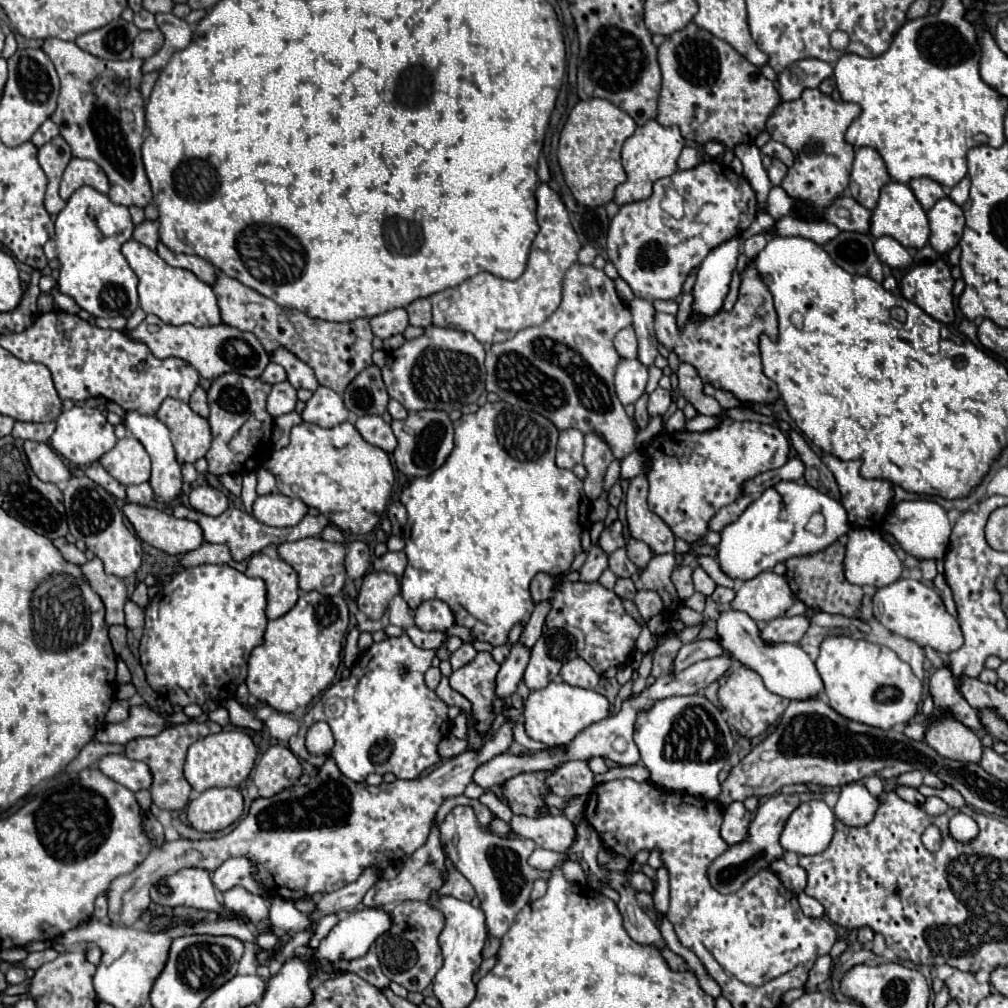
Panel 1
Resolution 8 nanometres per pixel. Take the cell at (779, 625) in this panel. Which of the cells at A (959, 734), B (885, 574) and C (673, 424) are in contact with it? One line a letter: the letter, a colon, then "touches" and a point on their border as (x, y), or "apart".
A: apart
B: apart
C: apart

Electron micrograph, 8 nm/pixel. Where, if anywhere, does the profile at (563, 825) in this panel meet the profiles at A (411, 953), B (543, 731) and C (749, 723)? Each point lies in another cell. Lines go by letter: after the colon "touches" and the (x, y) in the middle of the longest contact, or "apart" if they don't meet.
A: apart
B: apart
C: apart

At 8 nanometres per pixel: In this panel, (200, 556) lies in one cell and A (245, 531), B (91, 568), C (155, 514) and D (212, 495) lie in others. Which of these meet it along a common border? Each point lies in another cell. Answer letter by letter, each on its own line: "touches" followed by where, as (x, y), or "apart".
A: touches (223, 544)
B: apart
C: touches (194, 548)
D: apart

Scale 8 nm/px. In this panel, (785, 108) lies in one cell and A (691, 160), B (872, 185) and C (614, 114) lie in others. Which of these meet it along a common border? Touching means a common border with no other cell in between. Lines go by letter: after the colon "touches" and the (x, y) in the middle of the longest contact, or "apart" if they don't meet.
A: apart
B: touches (851, 170)
C: apart

